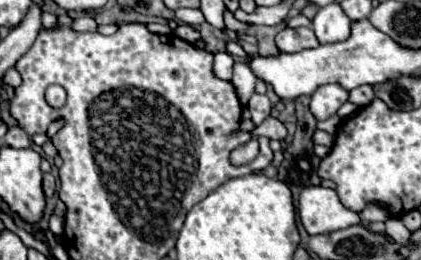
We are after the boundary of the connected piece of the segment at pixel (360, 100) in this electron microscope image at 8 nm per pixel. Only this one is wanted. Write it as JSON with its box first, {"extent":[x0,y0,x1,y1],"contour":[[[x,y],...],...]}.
{"extent":[349,85,375,107],"contour":[[[363,85],[363,87],[355,87],[349,91],[349,101],[357,107],[363,107],[367,103],[371,103],[375,99],[375,93],[371,89],[371,85]]]}

